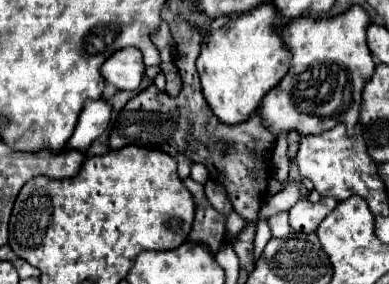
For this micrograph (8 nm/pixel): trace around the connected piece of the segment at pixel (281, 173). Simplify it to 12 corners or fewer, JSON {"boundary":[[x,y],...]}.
{"boundary":[[286,136],[276,140],[272,168],[274,178],[284,182],[290,164],[286,162]]}

